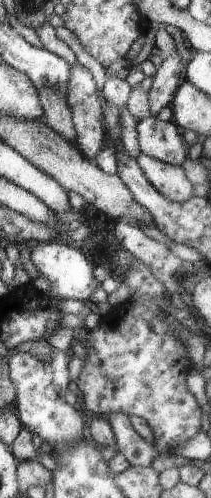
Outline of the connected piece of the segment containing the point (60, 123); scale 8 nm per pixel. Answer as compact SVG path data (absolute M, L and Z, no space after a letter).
M51 87L38 89L38 93L44 110L44 123L61 137L75 144L76 130L72 121L72 110L65 97Z

